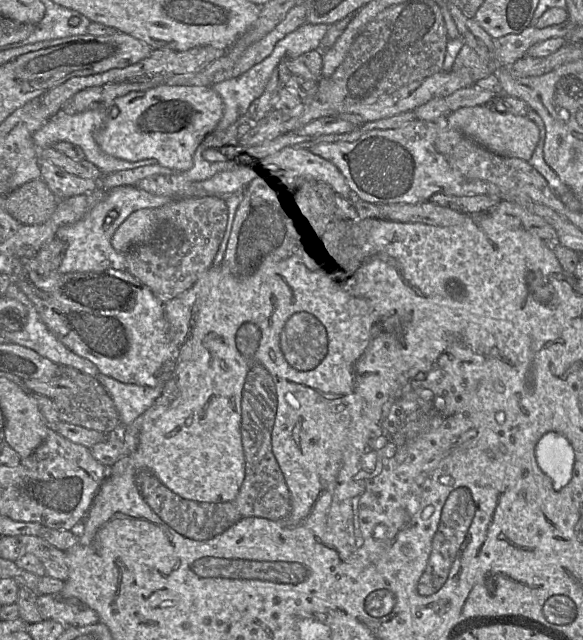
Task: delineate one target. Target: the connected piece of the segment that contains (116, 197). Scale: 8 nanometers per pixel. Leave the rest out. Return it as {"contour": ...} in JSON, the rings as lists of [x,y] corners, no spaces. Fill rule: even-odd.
{"contour":[[[120,186],[108,190],[105,198],[95,205],[81,220],[72,225],[62,226],[57,230],[56,238],[65,242],[67,249],[56,271],[63,274],[99,272],[107,269],[125,271],[125,253],[116,251],[111,244],[115,231],[133,212],[141,209],[156,209],[171,201],[169,197],[154,195],[138,189],[136,186]]]}

